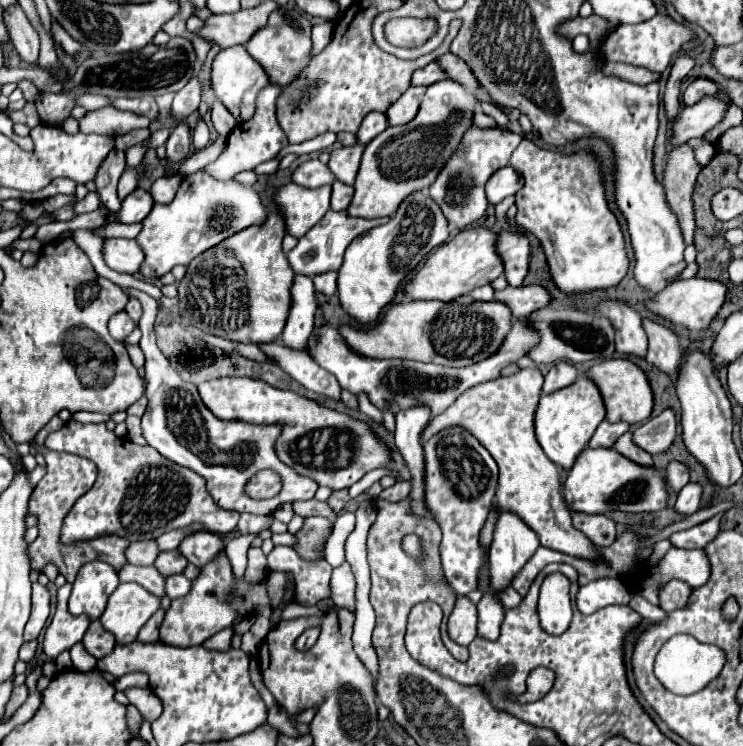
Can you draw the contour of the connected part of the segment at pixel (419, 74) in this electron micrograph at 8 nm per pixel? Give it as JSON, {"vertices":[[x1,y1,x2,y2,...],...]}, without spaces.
{"vertices":[[432,62,412,74,412,86,430,86,442,78,446,78,446,72,436,62]]}

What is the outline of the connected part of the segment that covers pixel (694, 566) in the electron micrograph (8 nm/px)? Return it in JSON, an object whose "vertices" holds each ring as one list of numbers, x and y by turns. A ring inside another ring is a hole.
{"vertices":[[670,548,658,562,650,576,642,582,638,594,646,598,650,604,658,606,658,592,670,580,684,580,692,588,706,584,710,578,708,558,702,550,680,550]]}

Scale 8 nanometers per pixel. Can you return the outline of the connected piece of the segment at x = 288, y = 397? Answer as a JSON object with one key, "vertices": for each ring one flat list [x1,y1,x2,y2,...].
{"vertices":[[218,378,210,380,198,386,200,398,204,400,204,406,222,420,242,420,248,424,278,424,282,426,280,438,276,440,276,454,278,458,294,468,300,476,312,478,318,486,328,486,332,490,342,490,350,488,354,482,358,482,366,472,384,466,390,460,390,454,386,446,370,432,370,428,364,422,358,422,346,414,340,414,336,410,324,408,316,404,314,400,308,400,304,396,298,396,290,390,280,390,274,388,262,380,252,380,252,378]]}

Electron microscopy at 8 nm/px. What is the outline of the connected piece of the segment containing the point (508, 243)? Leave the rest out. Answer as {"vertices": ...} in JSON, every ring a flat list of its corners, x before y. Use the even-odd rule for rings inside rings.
{"vertices":[[500,228,498,232,498,256,504,264,504,276,510,286,520,286,526,272,528,272,528,258,530,258,530,248,528,248,528,238,522,234,508,232]]}

